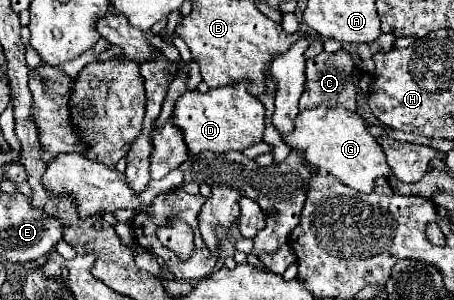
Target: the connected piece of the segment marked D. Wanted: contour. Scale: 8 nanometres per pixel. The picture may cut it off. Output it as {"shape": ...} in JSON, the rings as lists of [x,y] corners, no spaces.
{"shape":[[[233,83],[225,87],[209,89],[207,93],[201,91],[185,91],[179,101],[175,103],[173,111],[173,125],[181,129],[187,151],[201,153],[227,153],[227,151],[245,151],[247,147],[259,143],[265,131],[265,107],[263,103],[249,95],[245,89],[247,83]]]}

